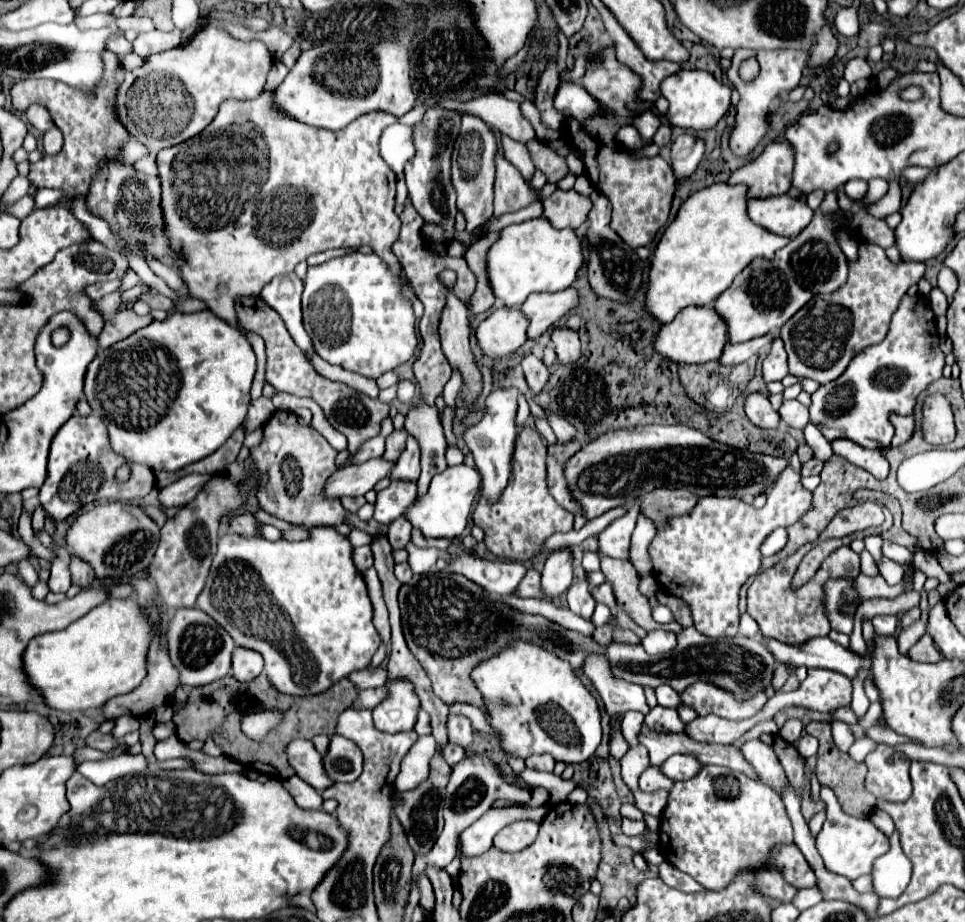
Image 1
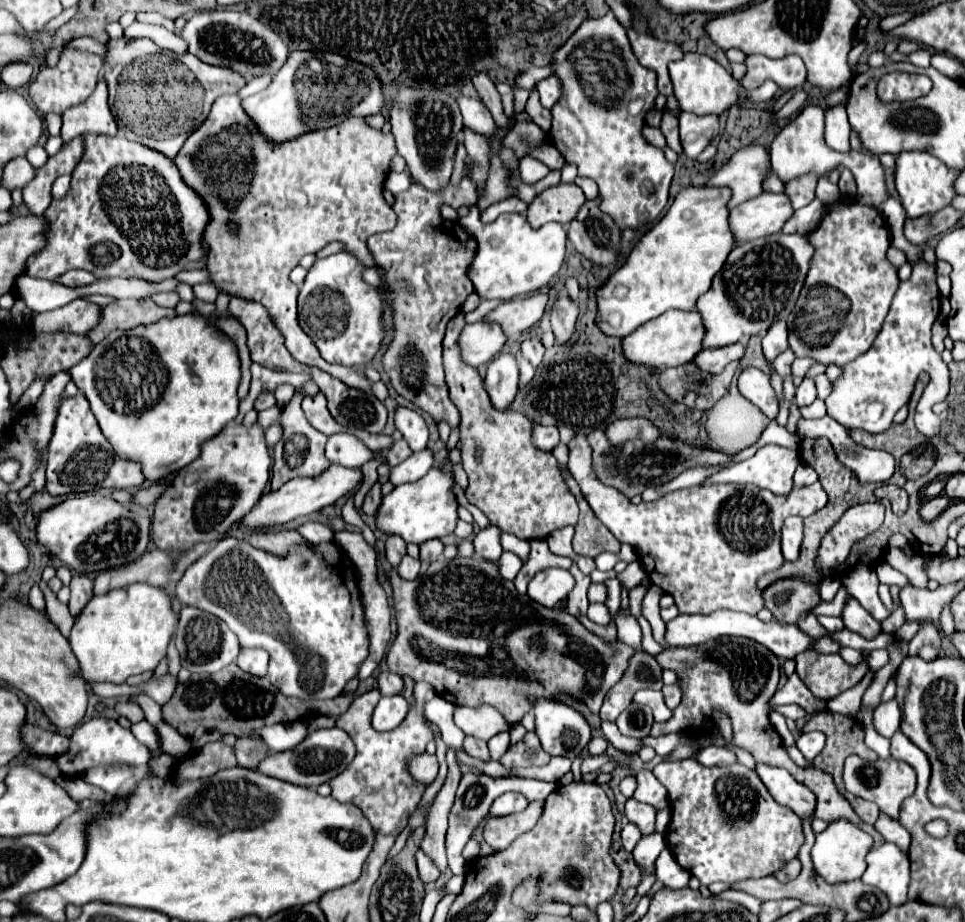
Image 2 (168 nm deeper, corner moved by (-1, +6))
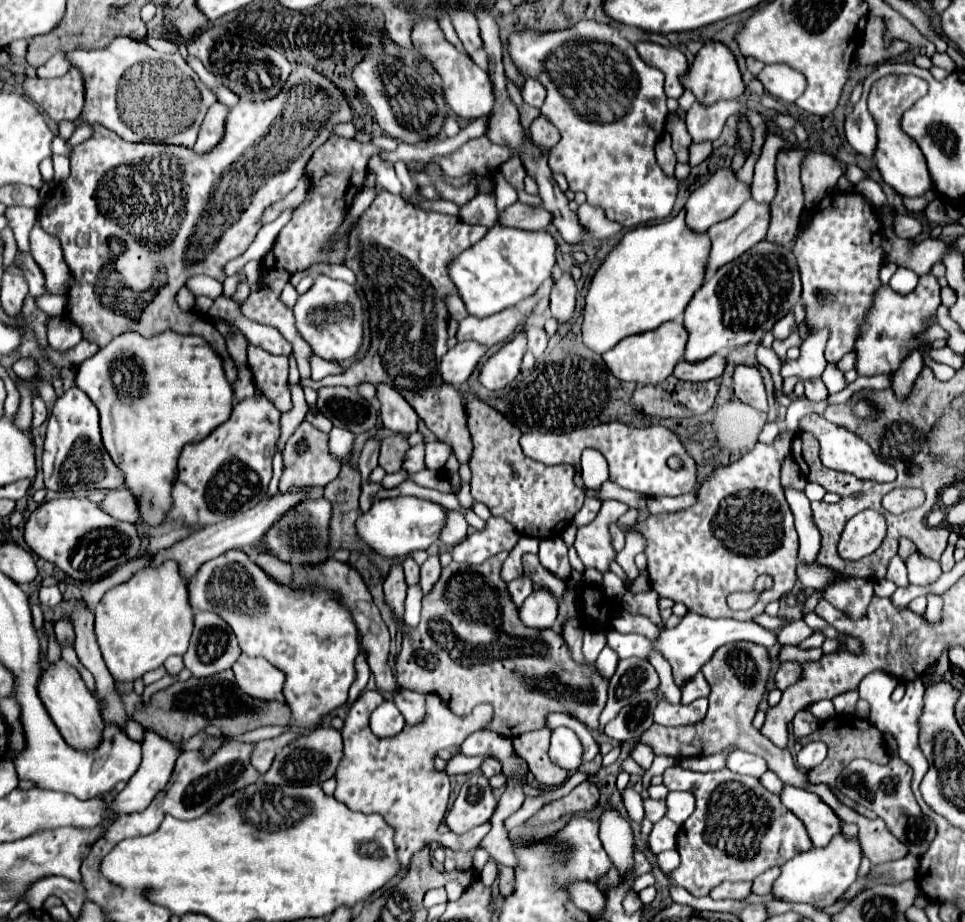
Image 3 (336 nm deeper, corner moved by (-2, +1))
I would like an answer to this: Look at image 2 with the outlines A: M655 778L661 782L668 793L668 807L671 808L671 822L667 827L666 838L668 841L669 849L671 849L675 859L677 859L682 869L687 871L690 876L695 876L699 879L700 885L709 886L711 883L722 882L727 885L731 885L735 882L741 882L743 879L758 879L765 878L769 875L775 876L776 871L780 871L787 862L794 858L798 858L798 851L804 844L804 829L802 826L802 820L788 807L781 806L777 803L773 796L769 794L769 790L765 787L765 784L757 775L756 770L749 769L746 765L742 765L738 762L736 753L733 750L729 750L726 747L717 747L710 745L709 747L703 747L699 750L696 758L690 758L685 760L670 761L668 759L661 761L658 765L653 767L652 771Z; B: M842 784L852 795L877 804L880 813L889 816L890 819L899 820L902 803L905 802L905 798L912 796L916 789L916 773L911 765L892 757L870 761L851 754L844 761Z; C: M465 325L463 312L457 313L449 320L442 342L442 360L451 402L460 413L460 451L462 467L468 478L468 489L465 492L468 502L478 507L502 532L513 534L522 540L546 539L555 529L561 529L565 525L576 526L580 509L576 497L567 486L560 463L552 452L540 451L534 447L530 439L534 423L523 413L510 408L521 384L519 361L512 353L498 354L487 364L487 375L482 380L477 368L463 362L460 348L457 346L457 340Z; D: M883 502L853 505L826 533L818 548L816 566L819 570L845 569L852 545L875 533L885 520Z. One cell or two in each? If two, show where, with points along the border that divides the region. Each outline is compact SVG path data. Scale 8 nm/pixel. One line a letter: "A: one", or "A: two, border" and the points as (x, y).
A: two, border (696, 758), (699, 763), (705, 766), (721, 766), (738, 762)
B: one
C: two, border (484, 380), (484, 388), (491, 403), (498, 409), (509, 408)
D: one

